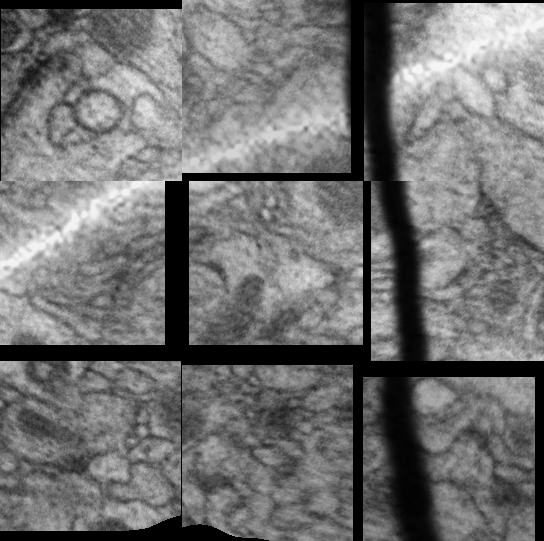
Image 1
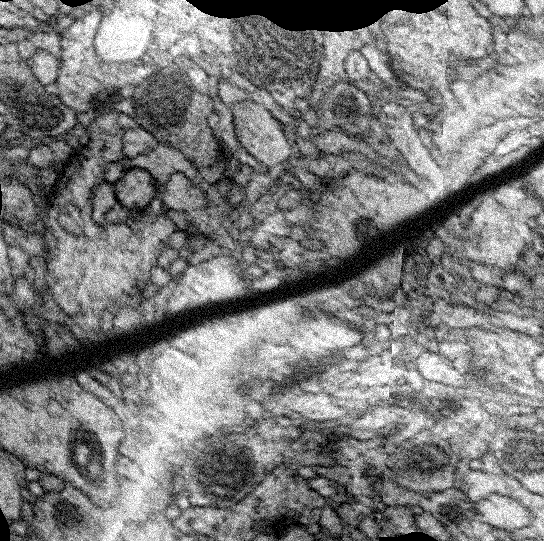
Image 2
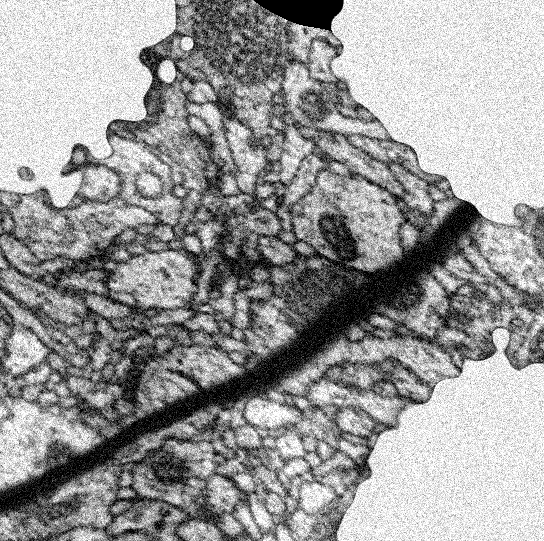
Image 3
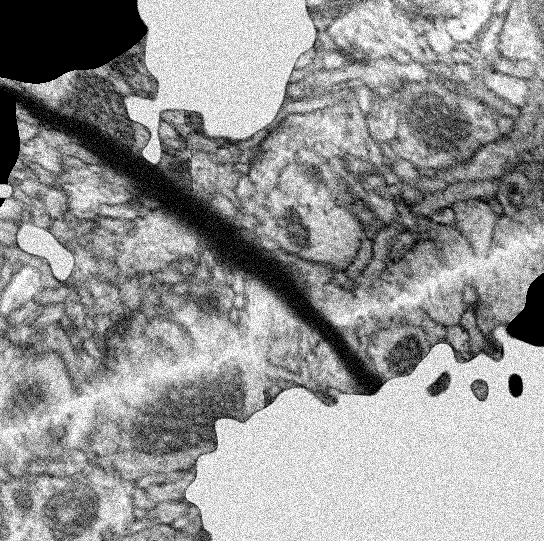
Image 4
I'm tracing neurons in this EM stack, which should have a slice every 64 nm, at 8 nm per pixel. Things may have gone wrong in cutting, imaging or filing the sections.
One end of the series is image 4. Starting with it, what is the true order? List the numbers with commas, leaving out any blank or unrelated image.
4, 3, 1, 2

